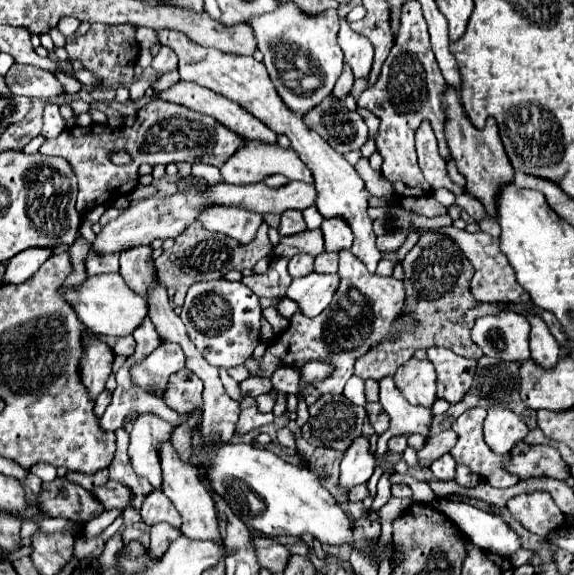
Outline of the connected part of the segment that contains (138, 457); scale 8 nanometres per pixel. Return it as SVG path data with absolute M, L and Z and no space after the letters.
M143 413L131 431L131 445L128 447L129 461L139 477L149 479L155 489L161 489L161 469L159 469L159 443L171 437L175 427L153 415Z

